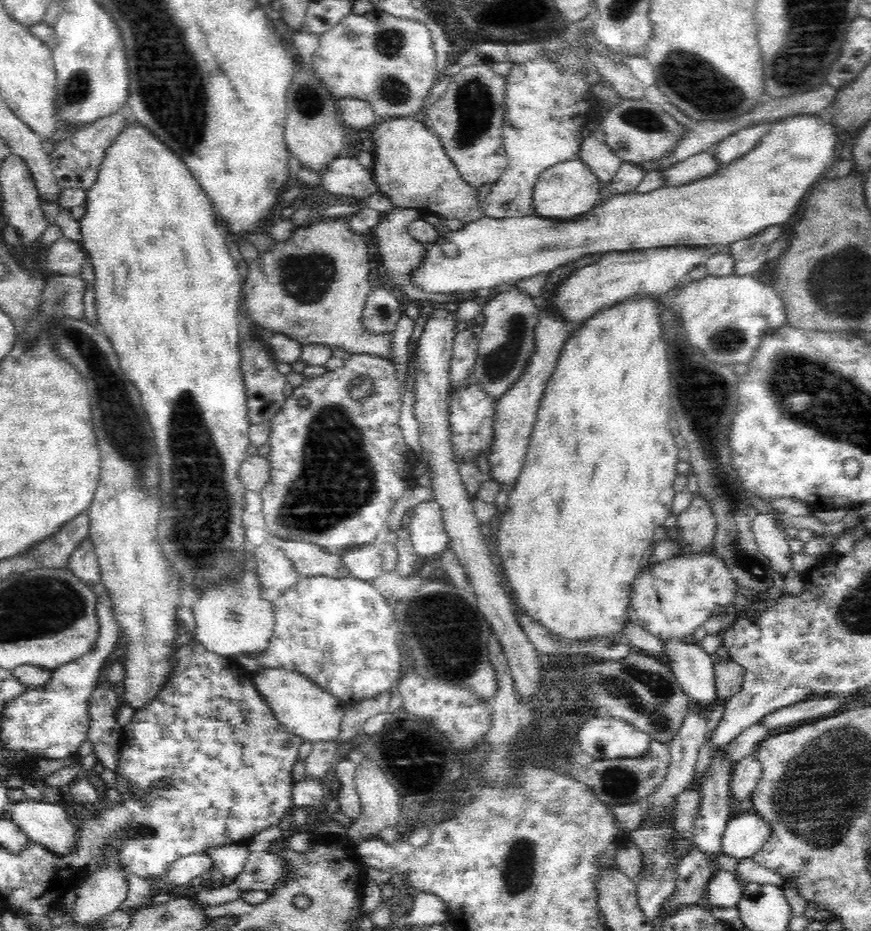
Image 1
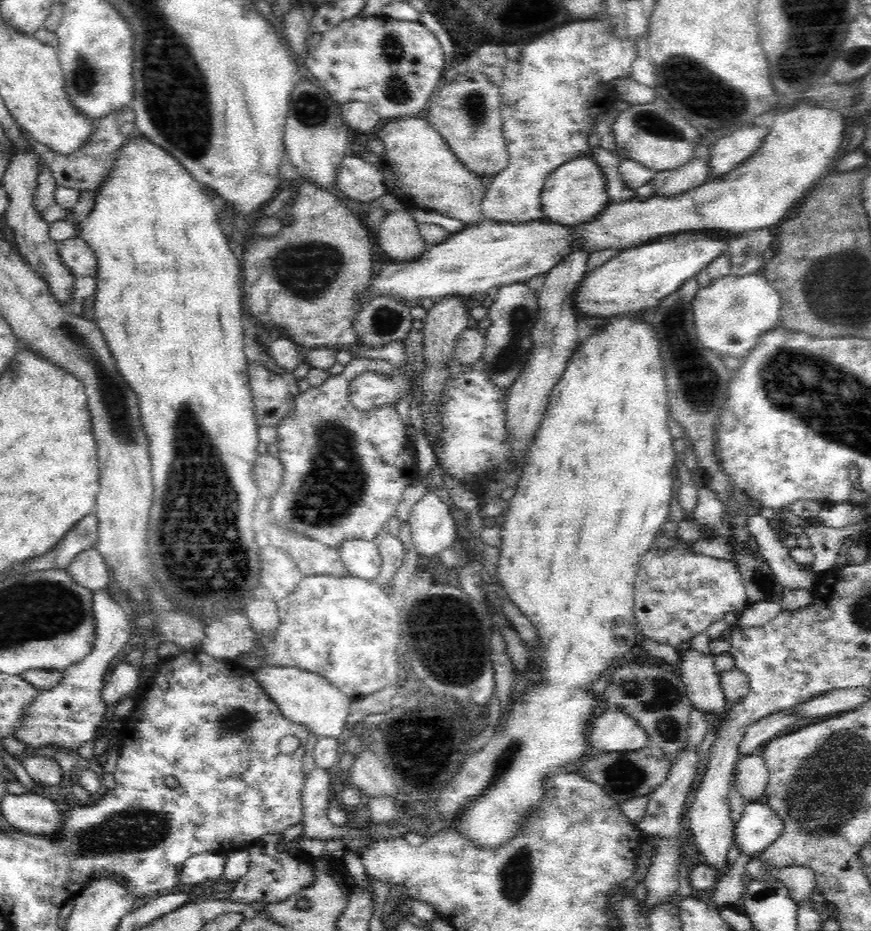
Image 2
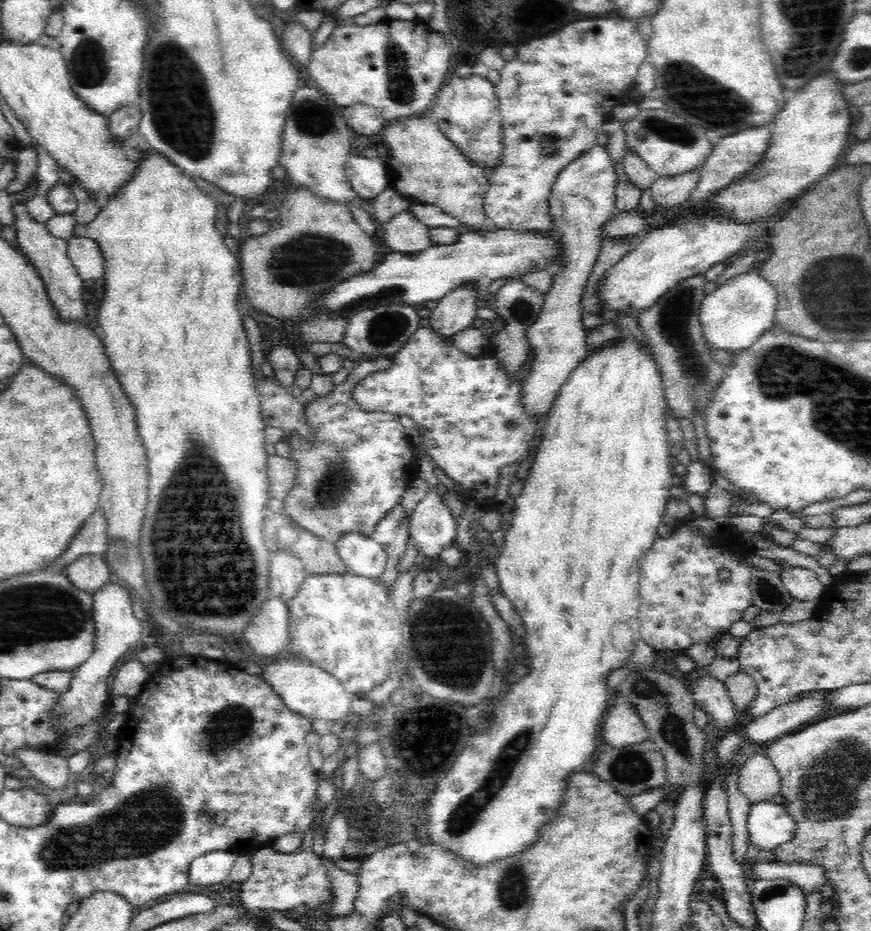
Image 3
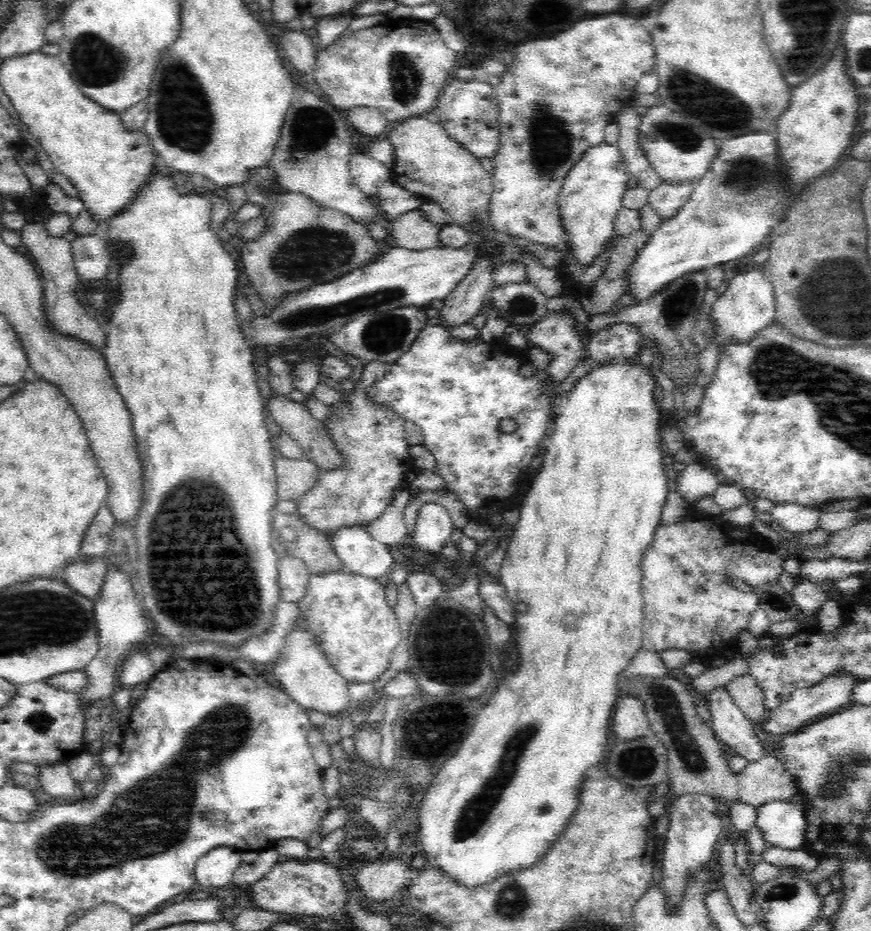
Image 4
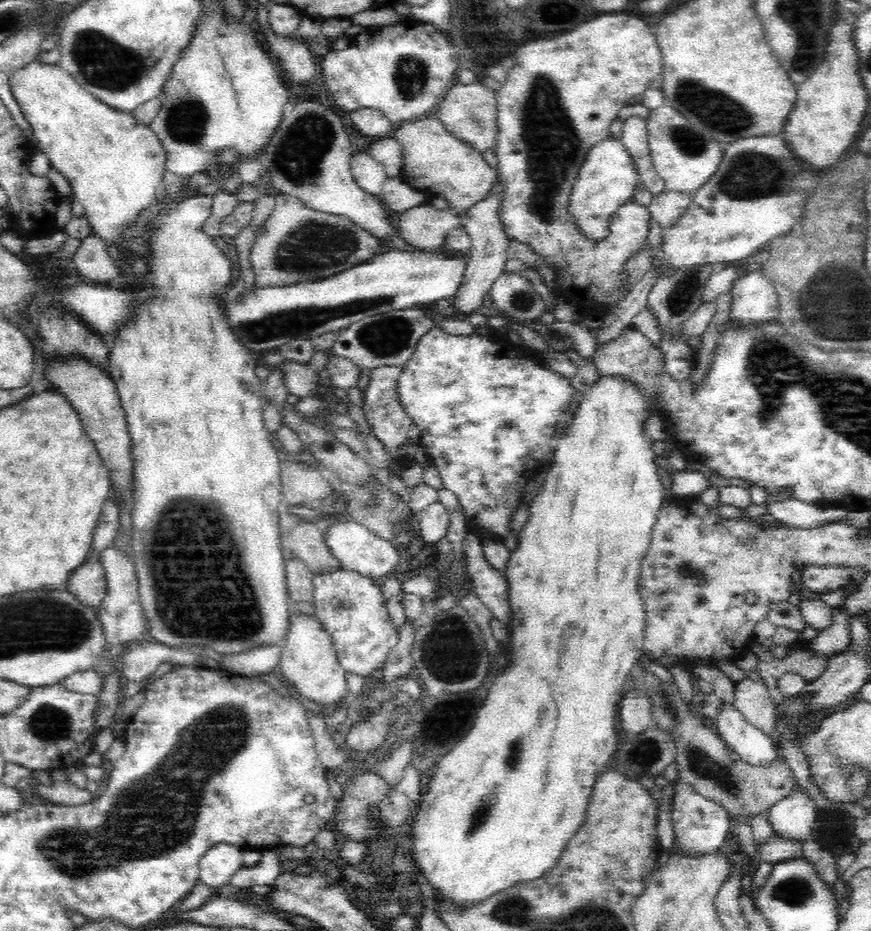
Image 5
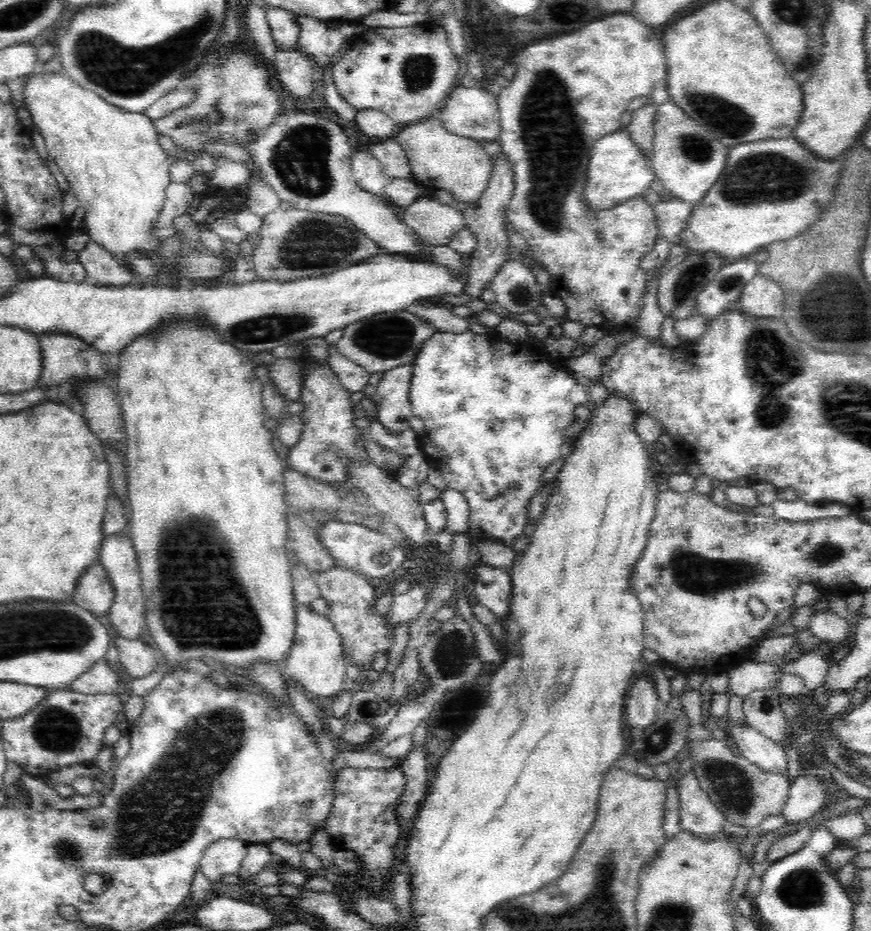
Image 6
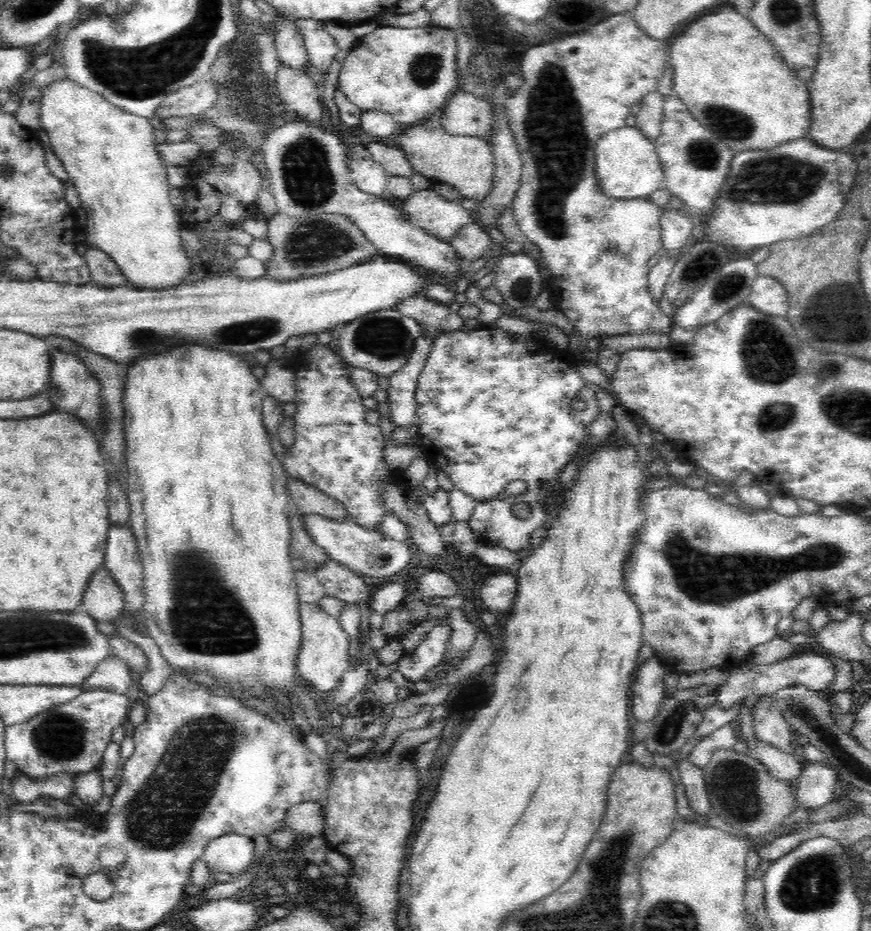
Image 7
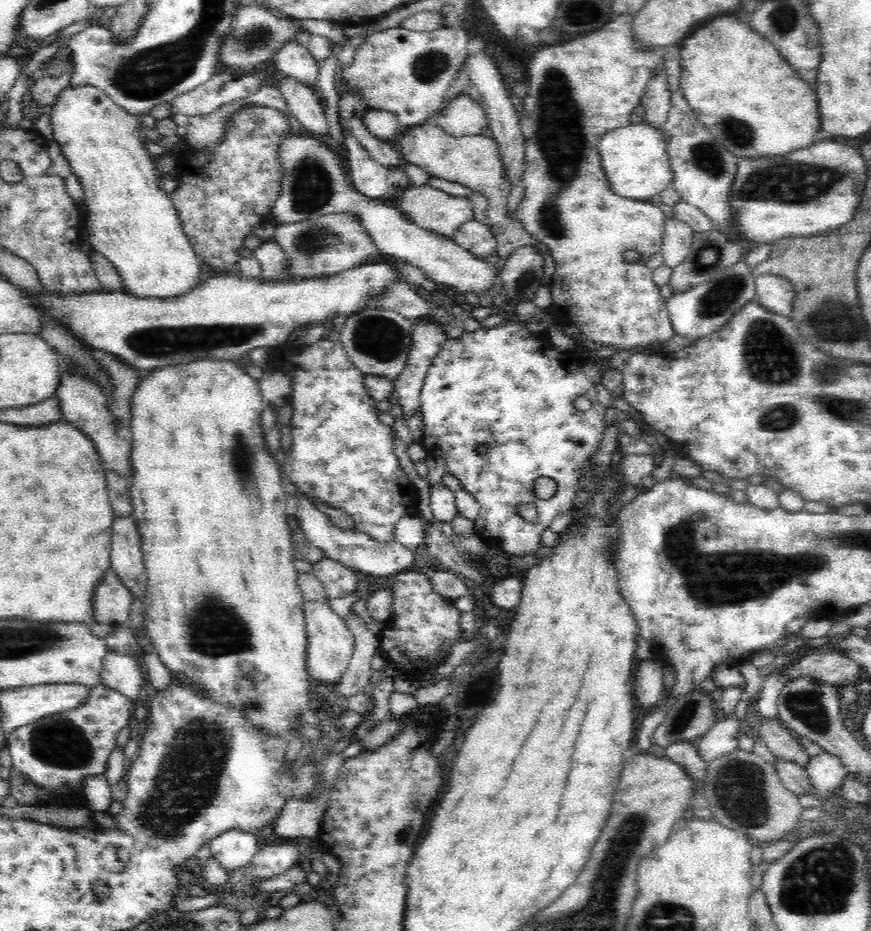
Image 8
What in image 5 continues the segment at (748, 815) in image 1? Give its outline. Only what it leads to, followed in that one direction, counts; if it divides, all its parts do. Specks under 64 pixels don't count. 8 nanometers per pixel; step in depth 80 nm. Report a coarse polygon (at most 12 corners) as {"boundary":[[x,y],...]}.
{"boundary":[[794,786],[766,813],[775,836],[803,845],[818,818],[808,792]]}

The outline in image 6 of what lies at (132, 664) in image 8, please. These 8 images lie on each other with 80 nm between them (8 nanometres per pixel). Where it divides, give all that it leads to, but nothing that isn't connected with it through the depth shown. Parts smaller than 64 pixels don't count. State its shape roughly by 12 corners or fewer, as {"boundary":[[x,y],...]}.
{"boundary":[[106,659],[68,687],[84,694],[112,694],[118,673]]}

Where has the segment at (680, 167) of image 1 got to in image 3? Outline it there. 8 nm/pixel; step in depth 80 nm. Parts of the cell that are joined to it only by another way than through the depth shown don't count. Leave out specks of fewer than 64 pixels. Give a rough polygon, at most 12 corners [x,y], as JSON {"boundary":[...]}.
{"boundary":[[702,170],[660,176],[651,186],[659,208],[684,204]]}

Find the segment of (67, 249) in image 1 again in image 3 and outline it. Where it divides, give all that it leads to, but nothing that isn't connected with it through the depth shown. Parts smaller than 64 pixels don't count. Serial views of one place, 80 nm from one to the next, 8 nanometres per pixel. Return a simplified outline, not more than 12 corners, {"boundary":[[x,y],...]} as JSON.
{"boundary":[[70,237],[68,257],[83,281],[102,280],[106,259],[92,238]]}

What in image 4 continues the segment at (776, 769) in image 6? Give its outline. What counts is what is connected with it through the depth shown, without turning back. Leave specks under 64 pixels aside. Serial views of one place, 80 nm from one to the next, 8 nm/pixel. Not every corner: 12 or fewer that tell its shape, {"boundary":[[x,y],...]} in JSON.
{"boundary":[[726,687],[709,693],[709,725],[749,762],[766,756],[757,727]]}

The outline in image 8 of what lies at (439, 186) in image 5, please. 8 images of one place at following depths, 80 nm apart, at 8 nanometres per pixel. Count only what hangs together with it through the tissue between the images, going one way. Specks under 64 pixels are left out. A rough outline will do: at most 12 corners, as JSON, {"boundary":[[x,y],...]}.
{"boundary":[[403,130],[403,159],[488,200],[500,262],[534,237],[508,213],[494,137]]}

